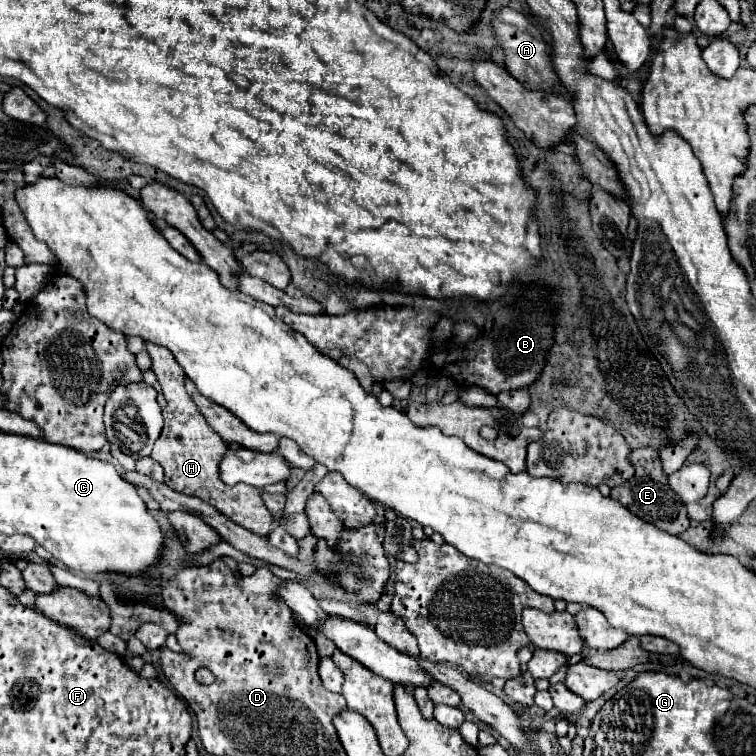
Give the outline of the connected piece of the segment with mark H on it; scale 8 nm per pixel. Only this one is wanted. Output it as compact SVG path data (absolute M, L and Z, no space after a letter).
M145 342L145 350L151 356L153 362L151 370L155 372L161 384L161 392L167 400L167 406L163 408L165 428L151 452L151 458L159 462L165 470L165 484L175 492L181 492L185 496L195 496L207 502L235 524L251 530L257 536L267 538L271 534L273 514L265 508L261 500L261 490L247 484L227 486L219 478L219 458L223 458L223 452L227 452L227 444L209 428L203 414L197 410L195 402L191 400L191 396L185 392L183 368L175 362L173 354L163 346Z

